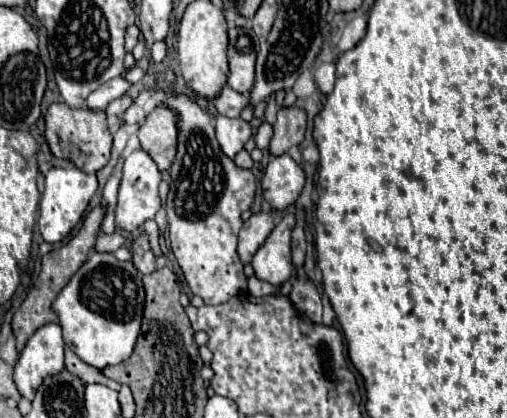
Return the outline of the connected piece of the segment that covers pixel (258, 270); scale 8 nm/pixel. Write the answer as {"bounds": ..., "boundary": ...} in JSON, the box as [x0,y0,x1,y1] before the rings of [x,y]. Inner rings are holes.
{"bounds":[253,212,295,286],"boundary":[[[287,212],[273,228],[269,238],[253,256],[255,276],[273,286],[281,286],[293,276],[291,262],[291,230],[295,226],[295,214]]]}

